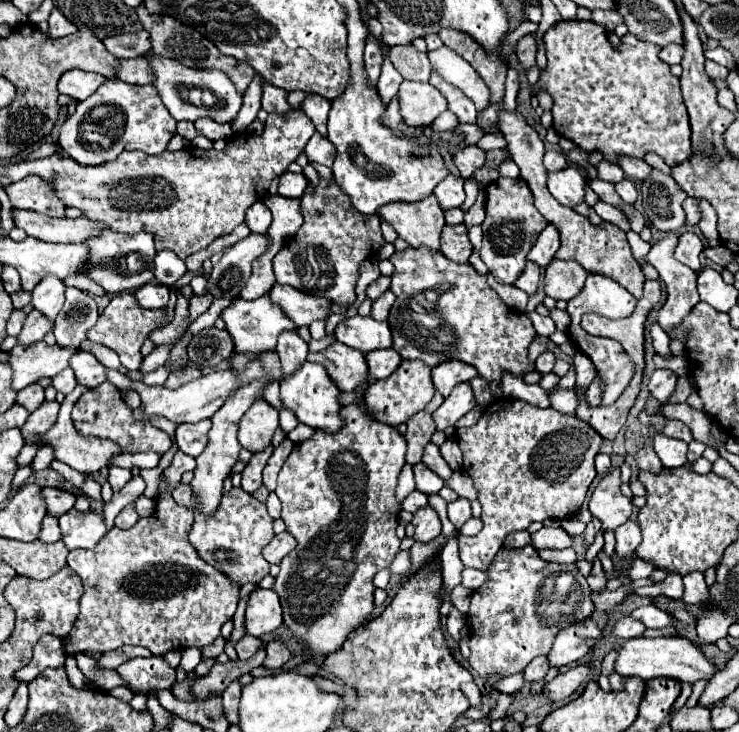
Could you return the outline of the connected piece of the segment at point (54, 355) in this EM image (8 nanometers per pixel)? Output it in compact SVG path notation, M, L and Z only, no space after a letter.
M17 344L9 352L9 364L13 368L13 388L23 390L25 386L37 382L41 376L55 376L69 366L69 358L79 348L61 348L59 344Z

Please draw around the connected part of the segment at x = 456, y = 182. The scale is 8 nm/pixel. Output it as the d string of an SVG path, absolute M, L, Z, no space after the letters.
M449 174L445 180L441 180L435 188L435 196L441 204L443 210L447 208L457 208L463 204L465 200L465 192L463 192L463 184L465 180L463 178L455 178L453 174Z

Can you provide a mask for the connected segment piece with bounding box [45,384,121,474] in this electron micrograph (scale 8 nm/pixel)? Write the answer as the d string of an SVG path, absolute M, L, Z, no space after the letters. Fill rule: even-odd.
M77 384L75 390L65 396L65 400L61 404L61 418L57 420L57 424L49 432L45 432L45 444L49 444L49 446L53 444L57 460L69 464L71 468L75 468L75 470L79 470L83 474L89 474L89 472L99 472L103 466L107 466L111 458L121 454L121 448L117 448L117 444L113 444L111 440L101 440L101 438L95 438L95 436L77 434L77 430L73 426L73 420L71 420L71 406L77 402L81 392L85 392L85 390L87 390L85 386Z

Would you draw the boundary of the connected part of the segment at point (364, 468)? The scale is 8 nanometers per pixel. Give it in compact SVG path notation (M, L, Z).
M359 404L345 406L341 416L345 418L341 432L325 434L315 430L309 440L295 444L279 472L275 490L283 506L281 520L287 524L287 532L297 540L297 546L281 562L273 590L281 600L285 626L289 626L313 654L335 652L351 632L367 624L373 610L373 576L387 568L399 550L395 528L401 508L395 498L395 488L405 464L407 442L397 428L371 420Z

